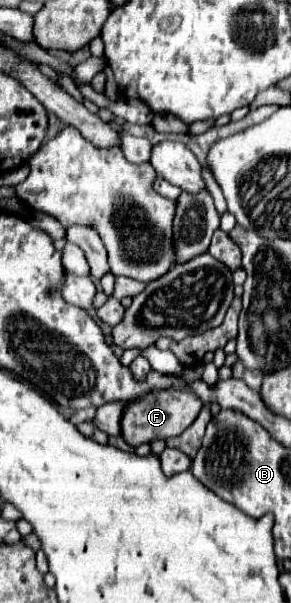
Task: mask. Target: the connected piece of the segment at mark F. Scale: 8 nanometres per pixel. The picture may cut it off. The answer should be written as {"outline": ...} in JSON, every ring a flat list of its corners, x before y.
{"outline":[[168,388,168,390,148,392,144,398,130,402,126,406,122,416,122,436,132,446,138,446,142,442,152,442,156,438,166,440,170,436,178,436,196,420,200,408,202,408,202,402,198,400,198,396,186,390]]}

